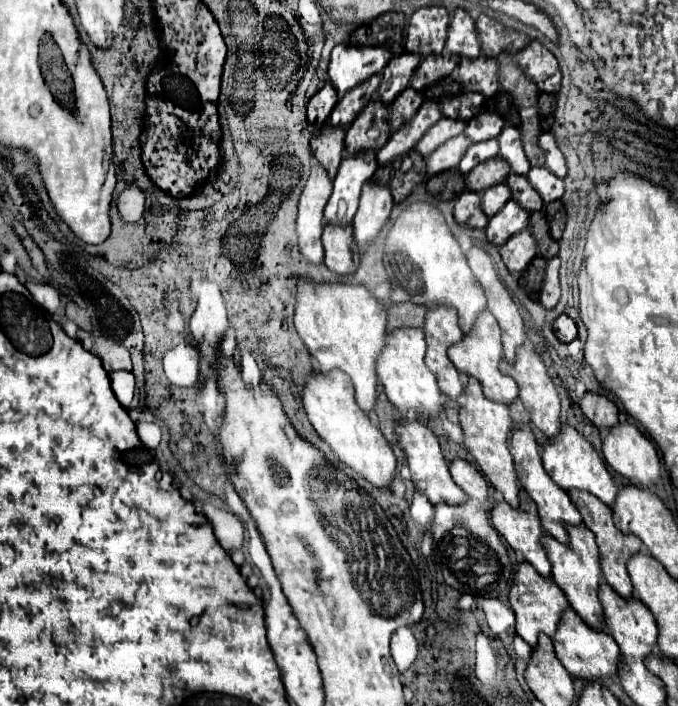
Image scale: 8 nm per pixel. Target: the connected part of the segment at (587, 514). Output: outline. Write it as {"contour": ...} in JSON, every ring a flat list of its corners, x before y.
{"contour":[[570,490,568,496,574,502,574,506,578,506,578,512,582,514,584,524,596,536,596,542,598,542,598,548,600,548,600,566,602,566,602,574,604,574,606,582,614,590,618,590,620,596,628,598,632,594,632,582,630,582,630,576,626,572,626,560,634,554,634,550,642,548,642,542,638,542,638,538,634,538,634,534,622,534,622,530,618,530,614,526,612,510,604,502,598,502,598,498,594,498,594,494,586,494,586,492,580,492,580,490]]}

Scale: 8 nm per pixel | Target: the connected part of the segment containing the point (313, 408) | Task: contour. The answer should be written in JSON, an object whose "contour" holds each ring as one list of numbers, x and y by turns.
{"contour":[[334,370,334,374,322,374,322,372,308,374,308,380,304,382,302,390,302,402,308,420,312,422,320,438,330,444,330,448,334,450,334,454,340,458,342,464,354,468,360,476,364,476,378,488,388,486,388,482,396,474,394,452,388,446,382,432,370,422,370,418,356,404,354,386,350,378,342,374,342,370]]}

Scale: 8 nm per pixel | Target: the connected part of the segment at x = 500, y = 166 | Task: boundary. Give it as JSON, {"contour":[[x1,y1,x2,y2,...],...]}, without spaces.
{"contour":[[496,156,496,158,490,158,490,160,478,164,476,168,472,168,466,174,466,186,472,192,482,192,494,184,504,182,508,178,508,174,510,174,510,164,502,156]]}

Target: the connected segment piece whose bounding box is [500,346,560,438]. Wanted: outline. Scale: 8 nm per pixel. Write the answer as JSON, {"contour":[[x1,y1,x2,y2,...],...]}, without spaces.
{"contour":[[520,346,520,348,516,350,516,360,514,360,514,364,502,360,502,362,500,362,500,370,516,380,516,384,518,384,518,398,522,400,524,410,530,414,532,424,538,426,548,438,554,436,554,434,558,434,558,430,560,430,560,398,558,398,556,386,554,386,554,382,550,380,548,372,546,372,546,366,544,366,544,362,540,360,540,356,538,356,536,352,532,352,530,348]]}

